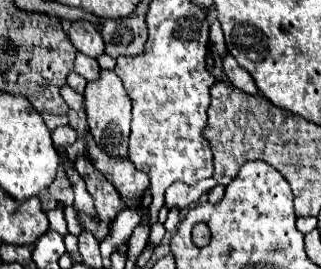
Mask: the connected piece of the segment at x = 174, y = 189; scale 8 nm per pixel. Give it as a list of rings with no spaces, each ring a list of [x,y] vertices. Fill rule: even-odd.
[[[209,178],[209,180],[201,180],[193,186],[185,184],[185,182],[173,182],[173,186],[169,186],[169,190],[165,192],[165,204],[171,208],[171,206],[177,206],[177,208],[185,208],[189,206],[191,202],[197,202],[201,194],[209,192],[213,186],[215,186],[215,178]]]

